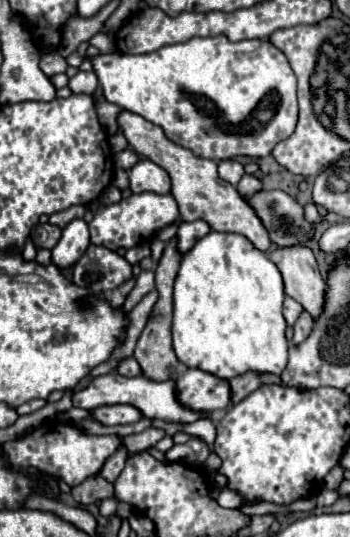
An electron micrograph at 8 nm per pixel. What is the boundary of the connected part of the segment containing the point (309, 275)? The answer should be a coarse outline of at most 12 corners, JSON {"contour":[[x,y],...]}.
{"contour":[[304,245],[274,249],[284,293],[312,319],[324,311],[328,287]]}

